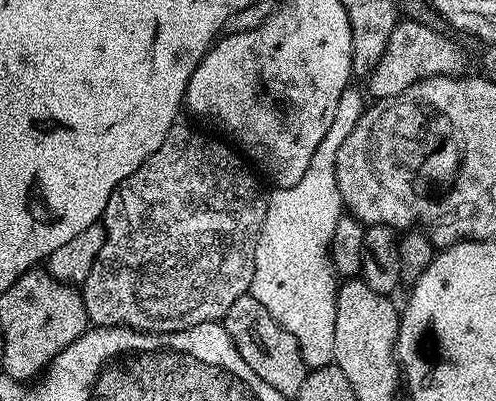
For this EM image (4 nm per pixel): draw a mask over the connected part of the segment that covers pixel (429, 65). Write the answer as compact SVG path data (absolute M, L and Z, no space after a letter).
M403 18L392 31L392 37L388 37L388 45L384 49L384 57L369 72L369 94L374 99L387 99L404 93L412 85L416 85L421 79L431 79L437 75L458 75L463 70L466 59L462 51L450 39L445 39L438 31L430 28L431 24L417 19Z

